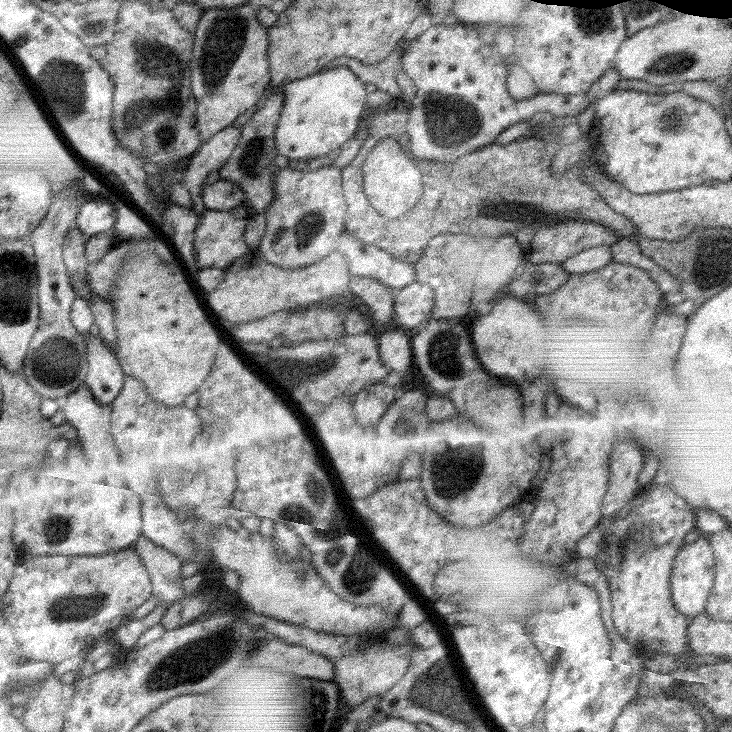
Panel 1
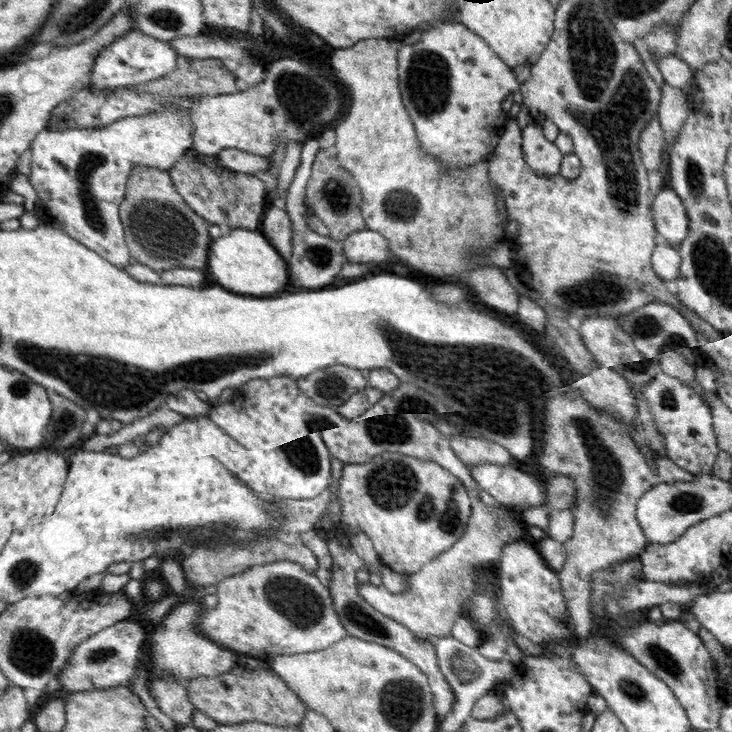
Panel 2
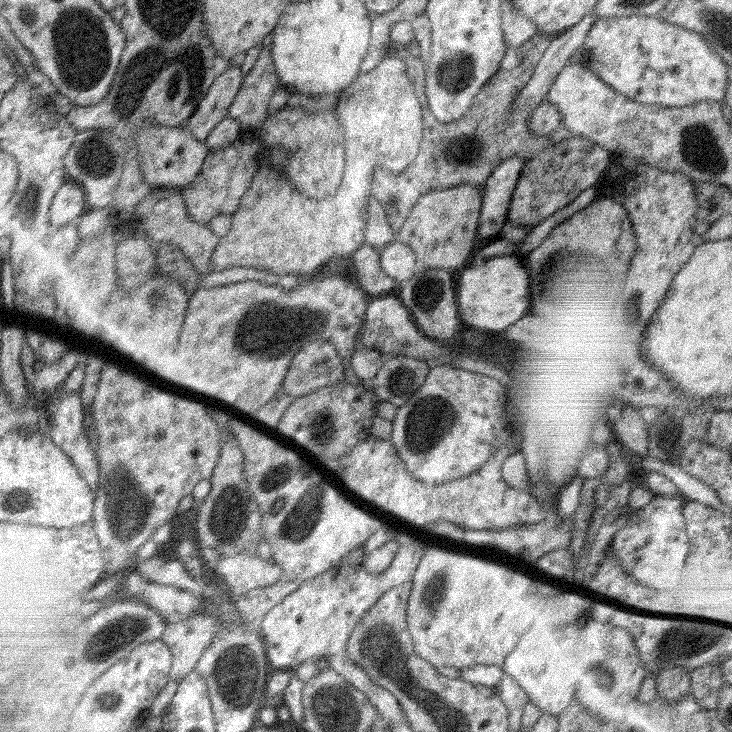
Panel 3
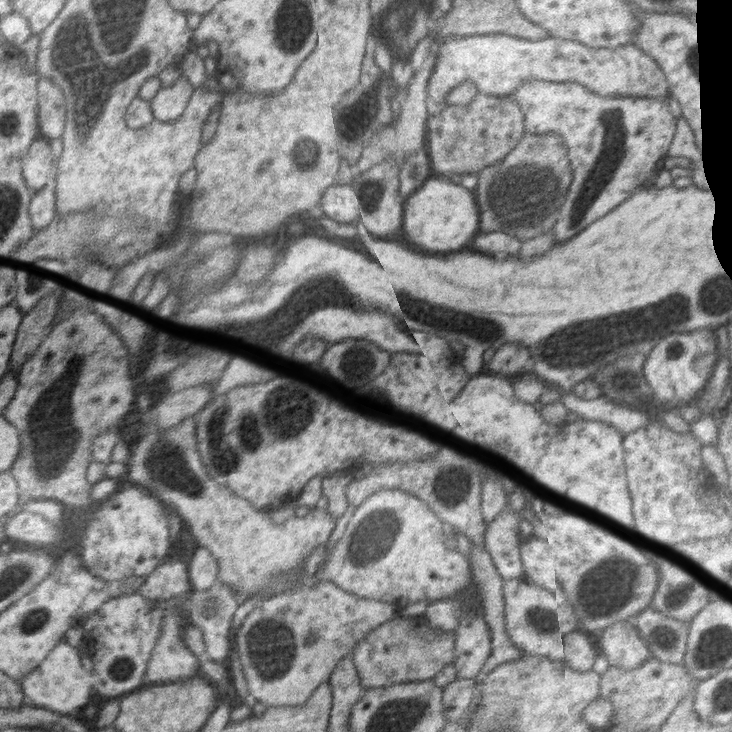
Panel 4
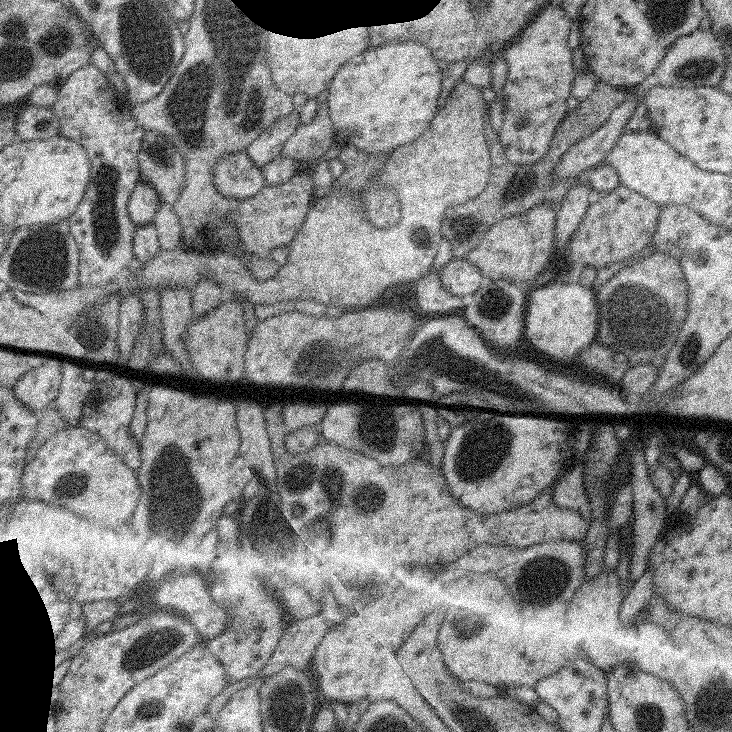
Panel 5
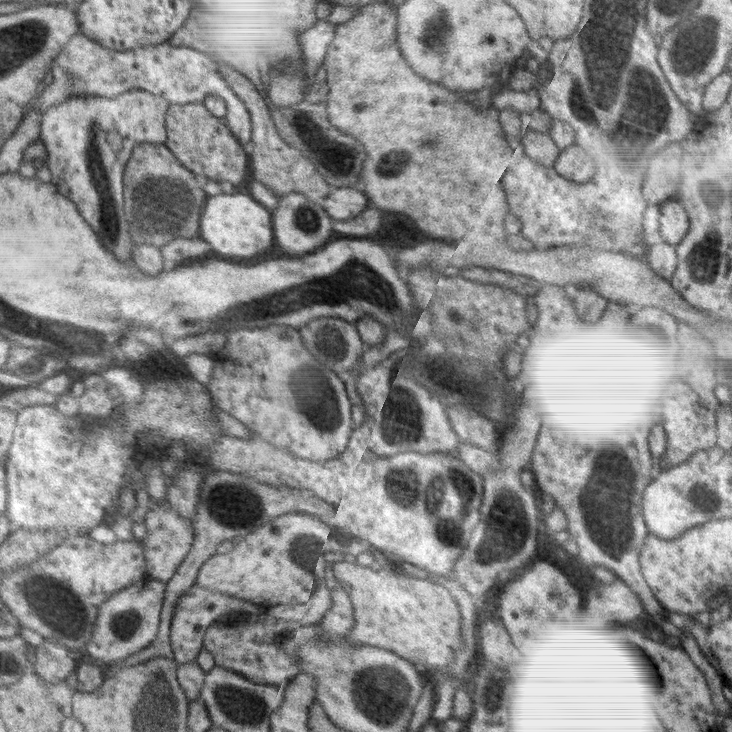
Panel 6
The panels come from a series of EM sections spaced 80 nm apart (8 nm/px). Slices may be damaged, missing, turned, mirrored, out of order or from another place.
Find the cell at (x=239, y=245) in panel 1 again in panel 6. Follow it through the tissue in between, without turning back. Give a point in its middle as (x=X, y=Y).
(x=610, y=92)

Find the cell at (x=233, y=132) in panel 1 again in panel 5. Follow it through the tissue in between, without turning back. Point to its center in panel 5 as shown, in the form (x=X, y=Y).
(x=270, y=146)

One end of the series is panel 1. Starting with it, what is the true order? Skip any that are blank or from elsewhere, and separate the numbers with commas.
1, 3, 5, 6, 4, 2

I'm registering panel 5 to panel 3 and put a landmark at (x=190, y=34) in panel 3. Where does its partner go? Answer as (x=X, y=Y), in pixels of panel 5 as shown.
(x=254, y=58)

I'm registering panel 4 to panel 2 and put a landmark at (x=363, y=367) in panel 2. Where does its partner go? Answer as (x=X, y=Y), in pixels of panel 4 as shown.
(x=325, y=345)

